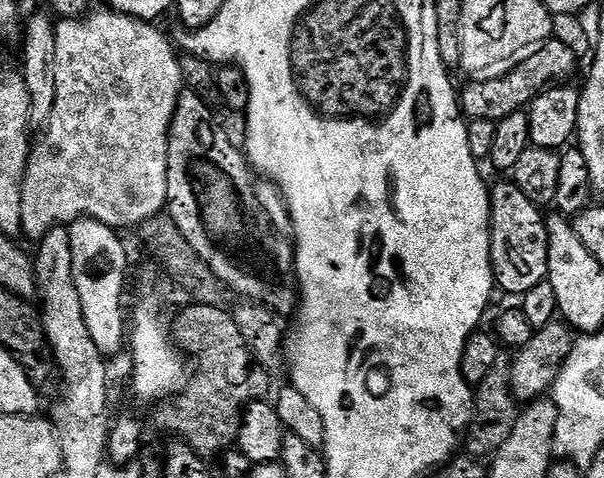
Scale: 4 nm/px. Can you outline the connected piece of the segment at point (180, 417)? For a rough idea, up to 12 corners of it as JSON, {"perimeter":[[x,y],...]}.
{"perimeter":[[188,304],[173,341],[195,366],[163,428],[206,460],[237,443],[271,375],[233,313]]}

